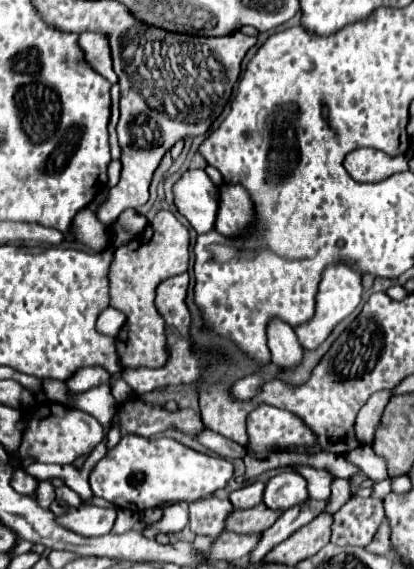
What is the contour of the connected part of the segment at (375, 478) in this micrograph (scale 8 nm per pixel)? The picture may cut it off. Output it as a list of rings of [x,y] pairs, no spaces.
[[[358,446],[356,450],[346,452],[346,456],[348,456],[348,462],[356,464],[362,470],[362,474],[368,476],[372,482],[382,482],[388,478],[384,458],[376,456],[370,446]]]

